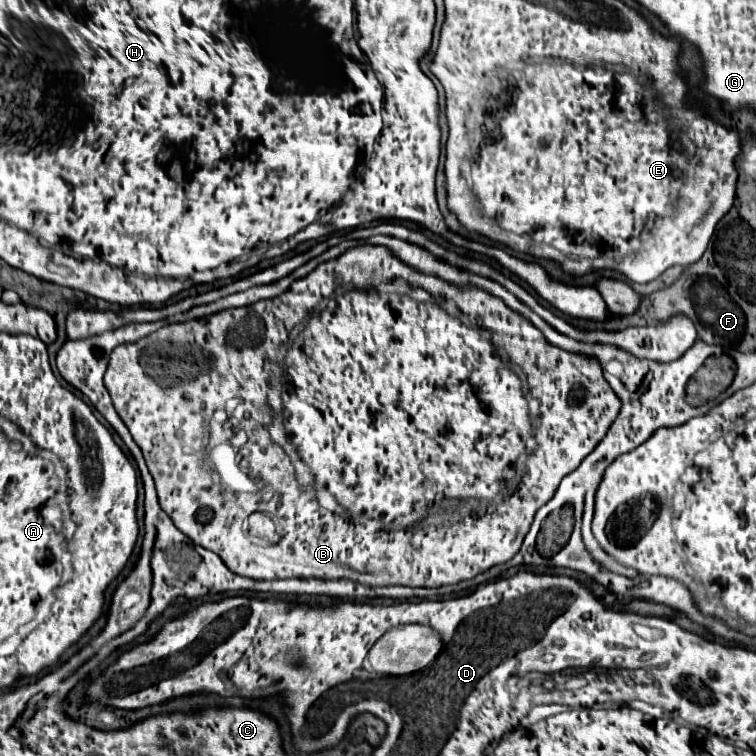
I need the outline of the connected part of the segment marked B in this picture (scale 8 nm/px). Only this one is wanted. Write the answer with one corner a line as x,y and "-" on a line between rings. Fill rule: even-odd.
359,245
359,247
351,247
351,249
347,249
347,251
345,251
345,253
343,253
343,255
339,255
339,257
337,257
337,259
331,259
331,261
325,261
325,263
319,263
319,265
317,265
317,267
315,267
315,269
313,269
313,271
311,271
311,273
309,273
309,275
307,275
307,277
303,277
303,279
297,279
297,281
293,281
293,283
291,283
291,287
289,287
289,289
287,289
287,291
285,291
285,293
281,293
281,295
279,295
279,297
273,297
273,299
263,299
263,301
257,301
257,303
253,303
253,305
247,305
247,307
235,307
235,309
223,309
223,311
217,311
217,313
211,313
211,315
207,315
207,317
201,317
201,319
191,319
191,321
185,321
185,323
171,323
171,325
165,325
165,327
161,327
161,331
155,331
155,333
151,333
151,335
147,335
147,337
143,337
143,339
139,339
139,341
137,341
137,343
127,343
127,345
119,345
119,347
115,347
115,349
113,349
113,353
111,353
111,361
109,361
109,367
107,367
107,371
105,371
105,387
107,387
107,391
109,391
109,395
111,395
111,397
113,397
113,405
115,405
115,409
117,409
117,413
119,413
119,417
121,417
121,419
123,419
123,423
125,423
125,425
127,425
127,429
129,429
129,431
131,431
131,435
133,435
133,439
135,439
135,443
137,443
137,445
139,445
139,447
141,447
141,451
143,451
143,455
145,455
145,461
147,461
147,467
149,467
149,471
151,471
151,475
153,475
153,479
155,479
155,487
157,487
157,495
159,495
159,503
161,503
161,509
163,509
163,511
165,511
165,513
167,513
167,515
169,515
169,517
171,517
171,521
173,521
173,523
175,523
175,527
179,527
179,529
181,529
181,531
183,531
183,533
185,533
185,535
187,535
187,537
189,537
189,539
191,539
191,541
193,541
193,543
197,543
197,545
201,545
201,547
205,547
205,549
209,549
209,551
213,551
213,553
217,553
217,555
219,555
219,557
221,557
221,559
223,559
223,563
225,563
225,565
227,565
227,567
229,567
229,569
231,569
231,571
233,571
233,573
239,573
239,575
243,575
243,577
251,577
251,579
259,579
259,581
273,581
273,579
351,579
351,581
355,581
355,583
361,583
361,585
369,585
369,587
389,587
389,585
407,585
407,587
443,587
443,585
455,585
455,583
461,583
461,581
467,581
467,579
473,579
473,577
477,577
477,575
479,575
479,573
485,573
485,571
489,571
489,569
491,569
491,567
495,567
495,565
503,565
503,563
507,563
507,561
509,561
509,559
513,559
513,557
515,557
515,555
517,555
517,553
519,553
519,549
521,549
521,543
523,543
523,539
525,539
525,535
527,535
527,533
529,533
529,527
531,527
531,523
533,523
533,519
532,519
532,513
533,513
533,517
535,517
535,513
537,513
537,509
539,509
539,507
543,507
543,505
545,505
545,503
547,503
547,501
551,501
551,499
553,499
553,495
555,495
555,491
557,491
557,487
559,487
559,483
561,483
561,479
563,479
563,477
565,477
565,475
569,475
569,473
571,473
571,471
575,471
575,469
577,469
577,467
579,467
579,463
581,463
581,461
583,461
583,459
585,459
585,457
587,457
587,455
589,455
589,453
591,453
591,451
593,451
593,449
595,449
595,447
597,447
597,445
599,445
599,441
601,441
601,439
603,439
603,437
605,437
605,435
607,435
607,431
609,431
609,427
611,427
611,423
613,423
613,421
615,421
615,417
617,417
617,413
619,413
619,411
621,411
621,399
619,399
619,397
617,397
617,393
615,393
615,391
613,391
613,389
611,389
611,385
609,385
609,383
607,383
607,381
605,381
605,377
603,377
603,367
601,367
601,363
599,363
599,359
597,359
597,357
593,357
593,355
581,355
581,353
569,353
569,351
565,351
565,349
561,349
561,347
553,347
553,345
551,345
551,343
549,343
549,341
547,341
547,339
545,339
545,335
543,335
543,333
541,333
541,331
539,331
539,329
537,329
537,327
535,327
535,325
533,325
533,323
531,323
531,321
529,321
529,319
525,319
525,317
523,317
523,315
521,315
521,313
517,313
517,311
513,311
513,309
509,309
509,307
507,307
507,305
505,305
505,303
503,303
503,301
501,301
501,299
499,299
499,297
495,297
495,295
491,295
491,293
487,293
487,291
483,291
483,289
479,289
479,287
475,287
475,285
471,285
471,283
467,283
467,285
463,285
463,287
461,287
461,285
455,285
455,287
453,287
453,285
451,285
451,283
447,283
447,281
443,281
443,279
437,279
437,277
435,277
435,275
427,275
427,273
421,273
421,271
419,271
419,269
415,269
415,267
409,267
409,263
405,263
405,261
401,261
401,259
399,259
399,257
397,257
397,255
393,255
393,251
391,251
391,249
389,249
389,247
377,247
377,245
-
393,277
403,277
403,279
407,279
407,281
409,281
409,283
413,283
413,285
417,285
417,287
423,287
423,289
427,289
427,291
429,291
429,293
433,293
433,295
437,295
437,297
439,297
439,295
441,295
441,297
449,297
449,299
453,299
453,301
455,301
455,303
457,303
457,305
459,305
459,309
461,309
461,311
463,311
463,313
467,313
467,315
469,315
469,317
471,317
471,323
477,323
477,325
479,325
479,327
477,327
477,325
465,325
465,323
463,323
463,321
461,321
461,319
459,319
459,317
453,317
453,315
449,315
449,313
447,313
447,311
445,311
445,309
443,309
443,307
441,307
441,305
439,305
439,303
433,303
433,305
425,305
425,303
419,303
419,301
415,301
415,299
411,299
411,297
409,297
409,295
405,295
405,293
383,293
383,291
377,291
377,289
369,289
369,291
361,291
361,289
351,289
351,291
341,291
341,293
335,293
335,297
331,297
331,299
329,299
329,301
327,301
327,307
325,307
325,309
323,309
323,311
321,311
321,313
315,313
315,315
313,315
313,317
309,317
309,311
313,311
313,307
317,307
317,303
319,303
319,301
321,301
321,295
325,295
325,297
329,297
329,295
331,295
331,293
333,293
333,291
335,291
335,285
341,285
341,283
343,283
343,285
345,285
345,287
375,287
375,285
379,285
379,283
383,283
383,281
387,281
387,279
393,279
-
307,317
309,317
309,321
307,321
307,327
305,327
305,329
303,329
303,331
299,331
299,335
297,335
297,337
295,337
295,339
293,339
293,343
291,343
291,347
289,347
289,349
287,349
287,348
288,348
288,344
289,344
289,339
288,339
288,338
289,338
289,335
290,335
290,331
291,331
291,329
293,329
293,327
295,327
295,325
298,325
298,324
299,324
299,323
300,323
300,322
302,322
302,321
304,321
304,320
305,320
305,319
306,319
306,318
307,318
-
265,341
271,341
271,343
273,343
273,347
277,347
277,345
279,345
279,346
278,346
278,347
277,347
277,348
276,348
276,349
272,349
272,350
270,350
270,351
269,351
269,353
268,353
268,355
267,355
267,359
266,359
266,361
265,361
265,356
264,356
264,354
265,354
265,353
264,353
264,351
265,351
265,349
263,349
263,348
262,348
262,346
261,346
261,345
263,345
263,343
265,343
-
495,343
497,343
497,347
501,347
501,351
505,351
505,355
507,355
507,357
509,357
509,359
511,359
511,361
513,361
513,363
519,363
519,365
521,365
521,369
523,369
523,371
525,371
525,375
527,375
527,381
529,381
529,389
531,389
531,395
533,395
533,397
537,397
537,399
539,399
539,401
541,401
541,417
539,417
539,419
537,419
537,425
535,425
535,427
537,427
537,435
535,435
535,437
537,437
537,447
535,447
535,451
533,451
533,455
531,455
531,459
529,459
529,475
527,475
527,477
525,477
525,479
523,479
523,483
521,483
521,485
519,485
519,489
517,489
517,493
515,493
515,495
517,495
517,497
509,497
509,499
505,499
505,501
501,501
501,503
497,503
497,505
491,505
491,507
489,507
489,513
487,513
487,515
485,515
485,517
481,517
481,519
465,519
465,521
463,521
463,523
461,523
461,521
443,521
443,525
439,525
439,523
437,523
437,525
435,525
435,523
433,523
433,519
431,519
431,521
429,521
429,523
427,523
427,515
431,515
431,513
433,513
433,515
435,515
435,513
439,513
439,511
445,511
445,513
457,513
457,515
459,515
459,511
457,511
457,501
465,501
465,499
473,499
473,501
475,501
475,503
483,503
483,505
489,505
489,503
491,503
491,501
495,501
495,499
503,499
503,497
505,497
505,495
507,495
507,481
509,481
509,479
513,479
513,477
515,477
515,473
517,473
517,471
515,471
515,467
513,467
513,465
515,465
515,461
517,461
517,459
519,459
519,457
521,457
521,455
523,455
523,453
525,453
525,451
527,451
527,449
525,449
525,441
527,441
527,439
531,439
531,437
533,437
533,421
531,421
531,415
529,415
529,405
527,405
527,397
525,397
525,393
523,393
523,381
521,381
521,379
519,379
519,373
517,373
517,371
515,371
515,369
513,369
513,367
511,367
511,365
509,365
509,361
505,361
505,359
501,359
501,355
499,355
499,351
497,351
497,347
495,347
-
269,405
270,405
270,406
271,406
271,407
272,407
272,408
273,408
273,409
275,409
275,410
276,410
276,411
277,411
277,412
281,412
281,411
282,411
282,410
283,410
283,427
285,427
285,437
287,437
287,445
285,445
285,447
283,447
283,449
284,449
284,451
285,451
285,452
286,452
286,453
285,453
285,452
284,452
284,451
283,451
283,450
282,450
282,449
281,449
281,446
280,446
280,445
277,445
277,444
276,444
276,443
273,443
273,442
272,442
272,441
271,441
271,438
270,438
270,434
269,434
269,431
268,431
268,429
267,429
267,428
266,428
266,427
265,427
265,425
264,425
264,422
271,422
271,421
272,421
272,420
273,420
273,416
272,416
272,414
270,414
270,413
272,413
272,409
271,409
271,407
270,407
270,406
269,406
-
226,406
228,406
228,407
227,407
227,408
230,408
230,407
231,407
231,408
230,408
230,416
236,416
236,420
239,420
239,421
238,421
238,422
239,422
239,423
238,423
238,424
237,424
237,425
235,425
235,426
232,426
232,424
230,424
230,421
229,421
229,420
227,420
227,421
223,421
223,422
222,422
222,421
220,421
220,419
219,419
219,416
221,416
221,415
220,415
220,414
221,414
221,413
219,413
219,411
221,411
221,410
219,410
219,409
224,409
224,410
223,410
223,411
224,411
224,413
225,413
225,412
226,412
226,415
224,415
224,416
227,416
227,411
226,411
-
242,422
245,422
245,424
249,424
249,426
246,426
246,427
247,427
247,434
248,434
248,441
247,441
247,443
246,443
246,444
245,444
245,445
244,445
244,446
243,446
243,447
242,447
242,448
241,448
241,449
240,449
240,451
239,451
239,453
238,453
238,454
240,454
240,455
239,455
239,456
240,456
240,457
239,457
239,462
240,462
240,463
239,463
239,467
237,467
237,470
238,470
238,468
239,468
239,470
240,470
240,468
241,468
241,469
242,469
242,470
248,470
248,469
249,469
249,470
251,470
251,471
228,471
228,456
227,456
227,454
228,454
228,444
221,444
221,445
219,445
219,446
216,446
216,447
215,447
215,448
214,448
214,449
212,449
212,450
211,450
211,451
210,451
210,452
208,452
208,453
207,453
207,447
208,447
208,444
209,444
209,442
211,442
211,440
210,440
210,439
212,439
212,438
214,438
214,439
216,439
216,438
218,438
218,435
217,435
217,434
216,434
216,435
215,435
215,436
213,436
213,435
211,435
211,436
210,436
210,430
234,430
234,432
235,432
235,431
236,431
236,428
238,428
238,427
240,427
240,423
242,423
-
291,453
295,453
295,455
296,455
296,453
299,453
299,457
301,457
301,459
303,459
303,463
305,463
305,465
307,465
307,467
309,467
309,469
311,469
311,473
313,473
313,475
315,475
315,478
314,478
314,483
315,483
315,487
317,487
317,489
318,489
318,490
317,490
317,494
318,494
318,497
319,497
319,498
317,498
317,499
316,499
316,491
315,491
315,489
314,489
314,488
313,488
313,486
311,486
311,485
307,485
307,486
306,486
306,489
305,489
305,490
303,490
303,489
302,489
302,488
301,488
301,486
300,486
300,485
299,485
299,483
298,483
298,482
297,482
297,480
296,480
296,478
295,478
295,475
294,475
294,467
293,467
293,465
292,465
292,464
291,464
291,461
290,461
290,459
291,459
291,457
293,457
293,455
291,455
-
248,474
249,474
249,475
251,475
251,474
255,474
255,476
256,476
256,475
258,475
258,477
259,477
259,478
258,478
258,477
257,477
257,478
255,478
255,480
256,480
256,481
257,481
257,482
258,482
258,483
259,483
259,487
260,487
260,490
259,490
259,491
258,491
258,492
257,492
257,494
250,494
250,493
243,493
243,494
239,494
239,495
233,495
233,493
234,493
234,492
235,492
235,493
237,493
237,482
248,482
-
269,491
270,491
270,492
271,492
271,493
273,493
273,499
265,499
265,495
266,495
266,494
267,494
267,492
269,492
-
357,511
361,511
361,515
369,515
369,519
367,519
367,521
365,521
365,519
357,519

